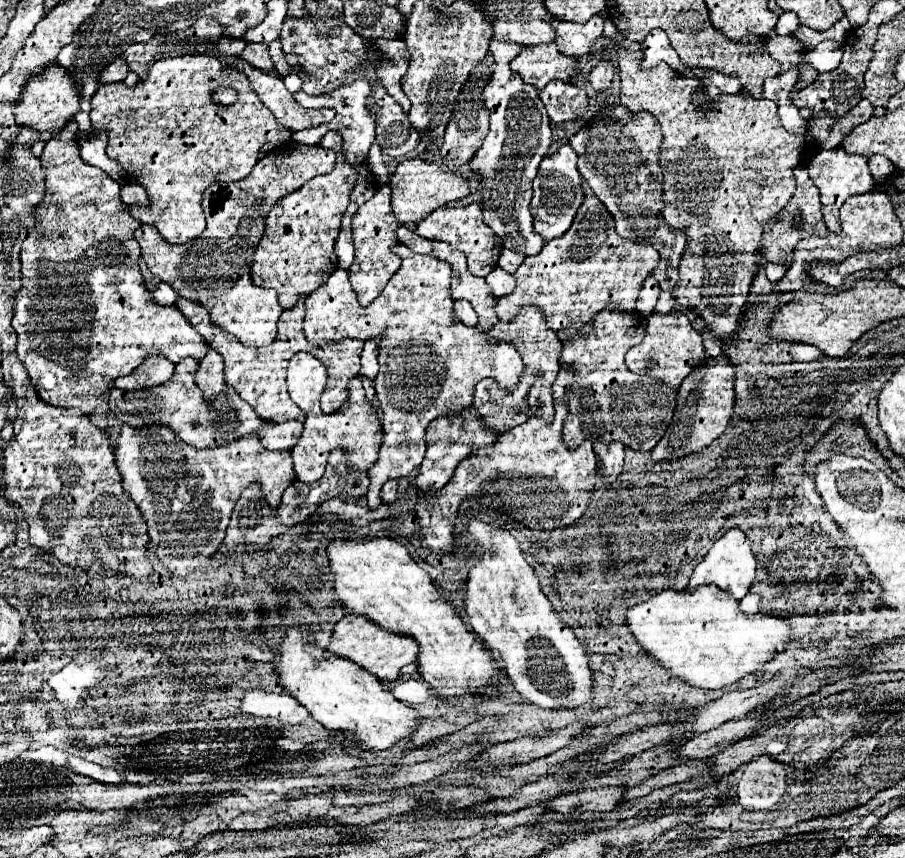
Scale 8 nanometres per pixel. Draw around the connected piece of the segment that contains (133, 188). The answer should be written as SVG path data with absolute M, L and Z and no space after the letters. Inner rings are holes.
M127 183L121 187L121 201L125 205L149 205L149 195L135 183Z

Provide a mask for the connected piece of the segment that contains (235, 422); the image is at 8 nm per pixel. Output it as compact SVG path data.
M187 357L187 361L181 361L175 365L175 375L167 385L159 389L145 389L143 393L127 393L123 389L111 389L109 395L109 409L113 415L117 415L119 421L129 423L131 427L143 427L143 425L153 425L153 423L163 423L171 427L185 443L203 449L203 447L215 447L215 441L227 441L227 431L233 431L237 435L245 433L257 433L257 437L263 441L263 447L267 449L287 449L291 451L301 433L303 433L303 423L290 421L282 424L269 423L261 419L249 403L239 399L235 395L235 389L225 389L213 405L203 403L201 391L195 383L195 371L197 371L197 361Z

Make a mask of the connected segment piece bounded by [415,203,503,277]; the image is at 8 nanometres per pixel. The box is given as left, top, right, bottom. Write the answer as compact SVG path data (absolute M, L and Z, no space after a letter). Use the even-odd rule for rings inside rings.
M471 203L465 207L457 207L457 205L455 207L449 207L449 205L439 207L439 209L435 209L435 213L425 217L417 225L415 233L425 237L425 239L437 239L437 241L453 243L453 247L461 249L467 255L469 271L477 277L487 277L495 269L499 253L503 249L503 243L499 241L499 237L495 237L495 233L491 233L491 229L487 225L483 225L481 207L477 203Z

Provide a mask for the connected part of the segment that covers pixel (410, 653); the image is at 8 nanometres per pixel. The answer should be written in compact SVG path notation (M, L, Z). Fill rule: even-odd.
M345 615L333 627L331 643L325 649L325 657L345 657L349 661L355 661L359 667L367 669L381 681L395 681L399 677L401 667L415 661L415 653L417 653L415 641L411 641L409 637L397 637L395 633L387 633L385 629L371 625L371 621L359 615Z

